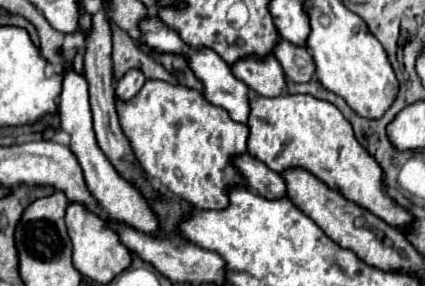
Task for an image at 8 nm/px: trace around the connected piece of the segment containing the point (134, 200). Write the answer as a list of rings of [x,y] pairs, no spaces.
[[[66,63],[66,77],[64,77],[64,89],[62,89],[62,97],[60,97],[60,109],[62,109],[62,121],[60,123],[62,123],[62,129],[70,135],[70,149],[76,155],[76,159],[84,171],[88,191],[96,197],[100,207],[114,221],[120,221],[124,225],[132,225],[134,229],[140,229],[144,233],[158,231],[158,217],[150,211],[146,199],[124,177],[120,177],[116,173],[114,165],[108,161],[108,157],[104,157],[102,149],[98,147],[98,141],[96,141],[94,129],[92,129],[92,111],[90,111],[90,103],[88,103],[88,83],[82,75],[76,75],[72,71],[70,63]]]

